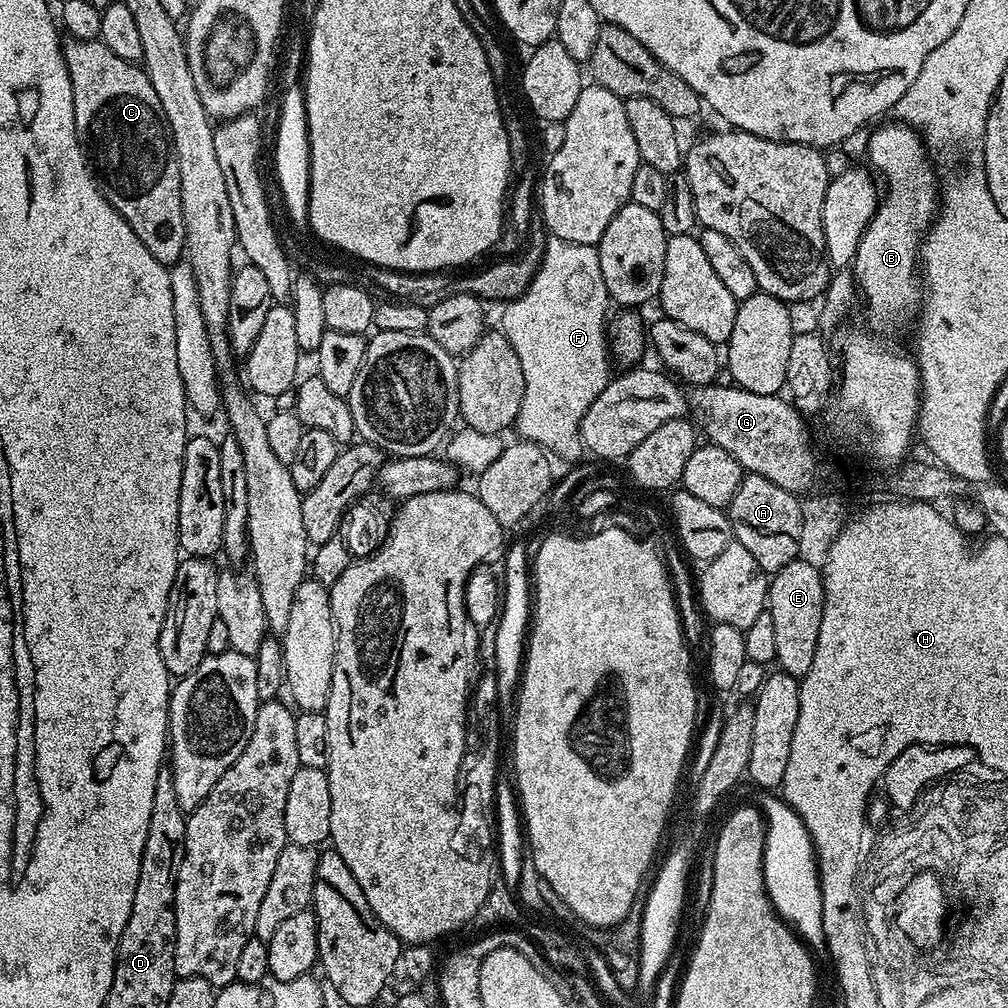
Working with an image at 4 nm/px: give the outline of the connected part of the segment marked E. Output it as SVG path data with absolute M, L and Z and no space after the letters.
M805 558L790 561L771 577L768 585L766 611L774 618L774 635L778 654L775 663L779 671L803 678L814 663L814 650L818 650L818 630L822 630L824 609L824 574Z

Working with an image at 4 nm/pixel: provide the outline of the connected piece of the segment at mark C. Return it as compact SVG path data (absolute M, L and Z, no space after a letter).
M69 39L63 50L70 86L74 90L76 137L80 139L80 147L84 149L101 194L112 203L114 210L118 210L118 214L122 214L122 218L126 218L130 230L142 238L142 246L146 246L160 264L171 266L181 263L186 252L186 226L182 218L178 162L172 148L172 131L168 129L162 102L158 102L158 94L154 94L154 86L150 86L150 78L139 63L118 58L118 54L114 54L114 50L107 48L99 39Z

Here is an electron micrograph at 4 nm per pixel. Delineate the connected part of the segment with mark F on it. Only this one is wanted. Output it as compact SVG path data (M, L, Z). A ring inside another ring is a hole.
M549 235L548 243L544 246L544 260L536 271L536 276L518 299L509 300L503 305L504 313L500 316L499 327L510 346L514 346L518 362L540 364L540 372L548 372L548 388L568 388L568 400L572 400L572 408L584 408L584 396L594 402L592 396L598 398L610 381L608 304L610 305L610 297L602 278L599 251L590 244L575 244Z

